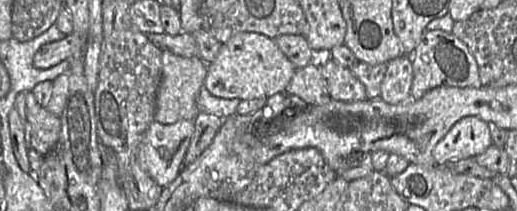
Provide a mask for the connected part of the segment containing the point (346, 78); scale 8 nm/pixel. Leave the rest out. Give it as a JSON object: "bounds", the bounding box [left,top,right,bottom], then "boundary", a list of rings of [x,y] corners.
{"bounds":[321,58,367,102],"boundary":[[[329,58],[321,67],[323,83],[333,100],[344,102],[367,99],[365,86],[349,68],[343,67]]]}

